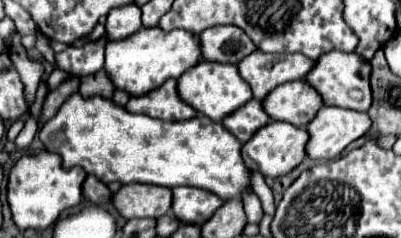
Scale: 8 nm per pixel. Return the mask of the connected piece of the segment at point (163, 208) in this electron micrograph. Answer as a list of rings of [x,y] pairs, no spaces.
[[[126,184],[114,194],[116,210],[126,218],[160,218],[172,212],[172,188]]]

